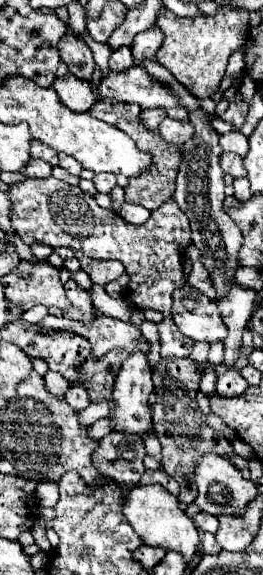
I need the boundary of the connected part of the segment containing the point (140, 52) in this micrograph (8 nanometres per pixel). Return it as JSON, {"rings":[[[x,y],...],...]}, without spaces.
{"rings":[[[155,27],[139,33],[133,41],[133,57],[135,57],[135,65],[143,65],[143,61],[147,61],[147,57],[155,59],[155,53],[159,51],[159,47],[163,45],[163,33]]]}

